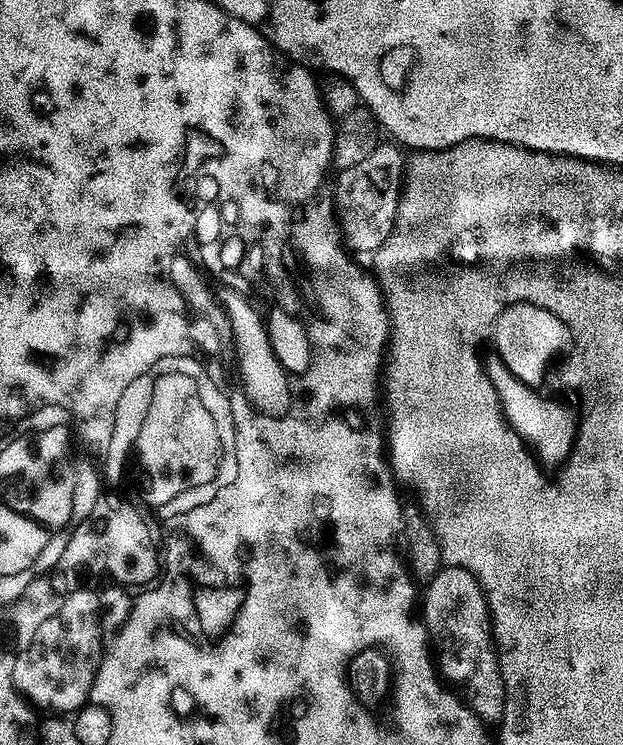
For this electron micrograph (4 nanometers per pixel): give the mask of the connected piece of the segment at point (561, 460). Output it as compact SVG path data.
M492 354L490 356L491 357L489 358L489 360L488 360L488 357L486 360L486 371L488 373L488 377L490 378L490 382L494 386L494 390L498 394L498 398L500 399L500 408L502 411L504 411L504 418L505 418L505 420L507 420L508 426L516 431L516 435L519 436L520 439L524 441L525 445L527 445L527 447L529 449L531 449L531 451L534 453L536 460L539 461L539 463L541 465L544 465L544 466L547 466L547 464L557 464L557 466L563 465L565 463L565 461L567 461L568 457L571 456L572 450L576 446L576 433L578 431L577 413L575 416L575 414L572 413L571 410L568 409L567 406L564 405L562 401L556 400L556 399L560 399L560 398L553 398L551 395L541 394L539 391L536 391L535 389L530 387L530 385L524 384L518 378L511 375L510 370L507 369L507 367L504 365L503 361L500 360L498 355Z

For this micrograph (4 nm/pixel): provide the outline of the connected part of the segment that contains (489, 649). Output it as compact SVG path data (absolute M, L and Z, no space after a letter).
M444 566L423 589L422 604L423 600L424 629L428 631L439 675L455 689L479 720L488 726L499 725L506 710L506 690L492 639L488 603L479 582L466 570Z

